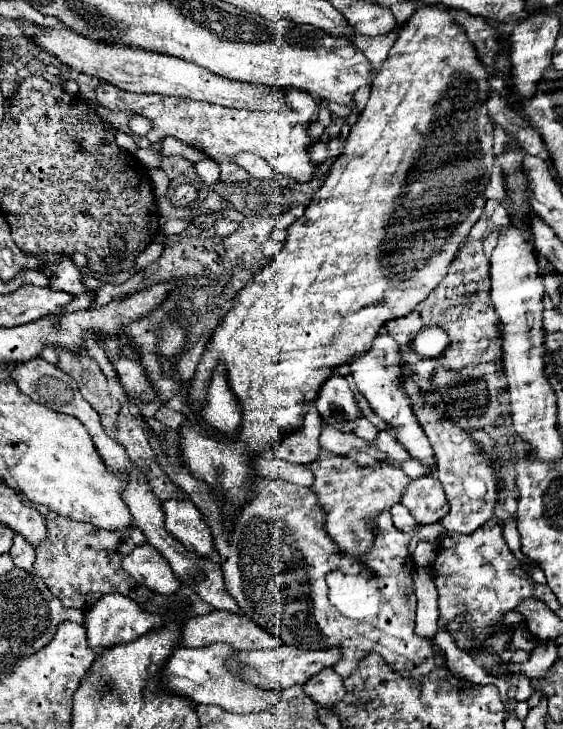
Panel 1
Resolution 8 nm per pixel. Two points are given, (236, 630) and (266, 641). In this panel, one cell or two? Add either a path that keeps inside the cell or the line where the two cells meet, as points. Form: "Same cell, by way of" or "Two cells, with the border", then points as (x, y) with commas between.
Same cell, by way of (241, 630)

